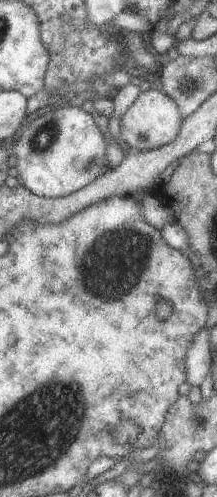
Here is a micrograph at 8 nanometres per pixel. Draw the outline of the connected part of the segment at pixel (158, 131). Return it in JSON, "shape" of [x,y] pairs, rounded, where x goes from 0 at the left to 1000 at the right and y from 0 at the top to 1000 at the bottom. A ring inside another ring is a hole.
{"shape":[[[673,179],[650,183],[571,221],[571,229],[544,235],[544,274],[521,282],[553,294],[608,296],[627,304],[737,298],[802,282],[834,245],[839,233],[820,229],[811,209],[774,193],[756,193],[733,179]]]}

